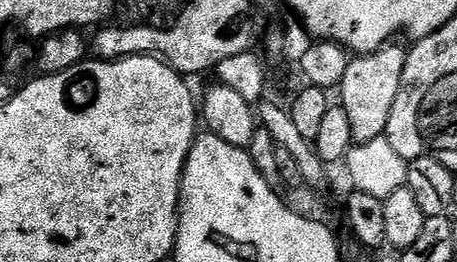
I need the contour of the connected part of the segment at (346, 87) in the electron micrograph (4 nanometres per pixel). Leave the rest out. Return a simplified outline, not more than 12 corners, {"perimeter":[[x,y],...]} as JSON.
{"perimeter":[[407,50],[347,63],[337,95],[352,143],[387,133]]}

